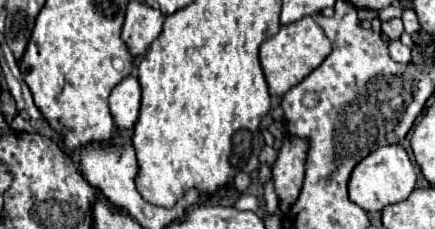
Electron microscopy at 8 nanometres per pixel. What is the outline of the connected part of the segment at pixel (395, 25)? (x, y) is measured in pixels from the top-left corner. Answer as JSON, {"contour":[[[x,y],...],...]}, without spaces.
{"contour":[[[401,19],[385,21],[385,23],[383,23],[383,33],[385,33],[391,41],[399,39],[399,37],[401,37],[401,33],[403,33],[403,21],[401,21]]]}

